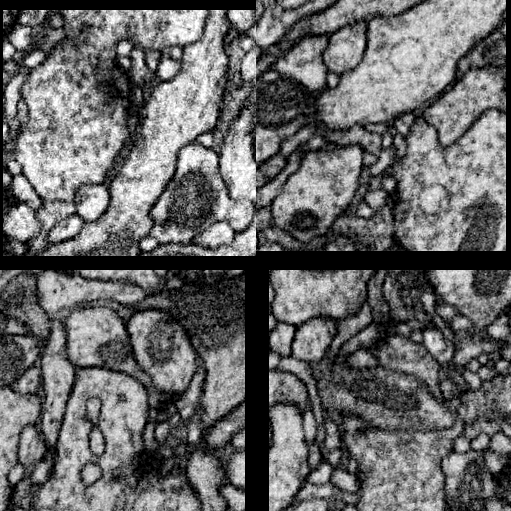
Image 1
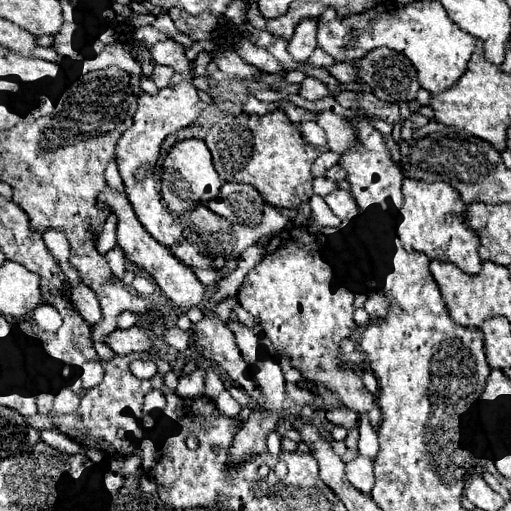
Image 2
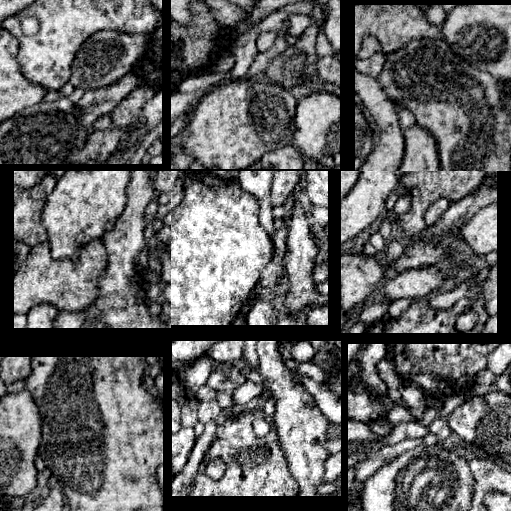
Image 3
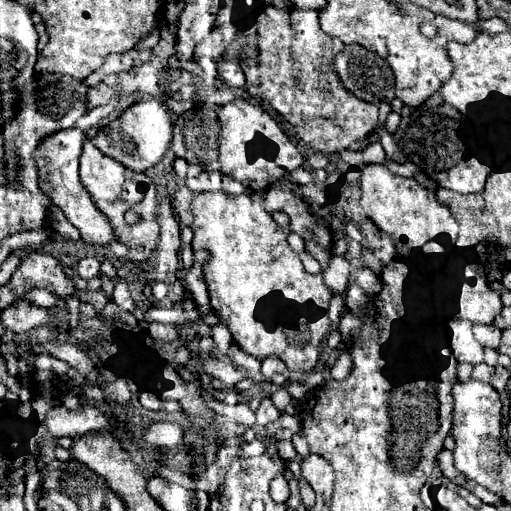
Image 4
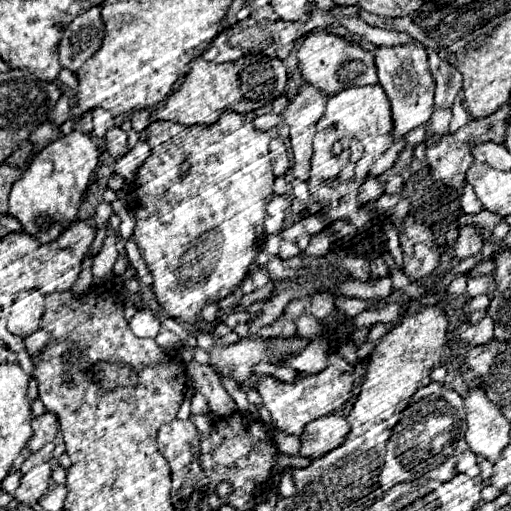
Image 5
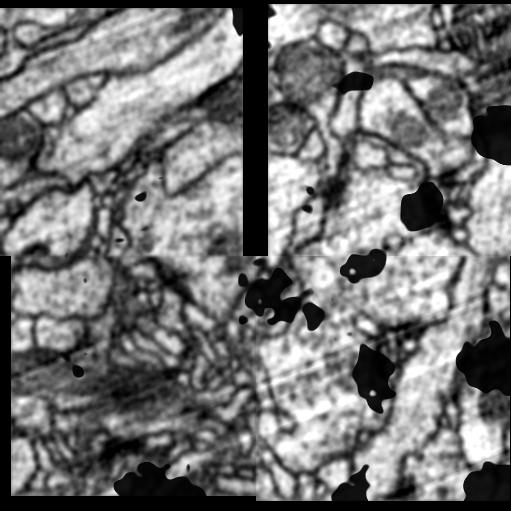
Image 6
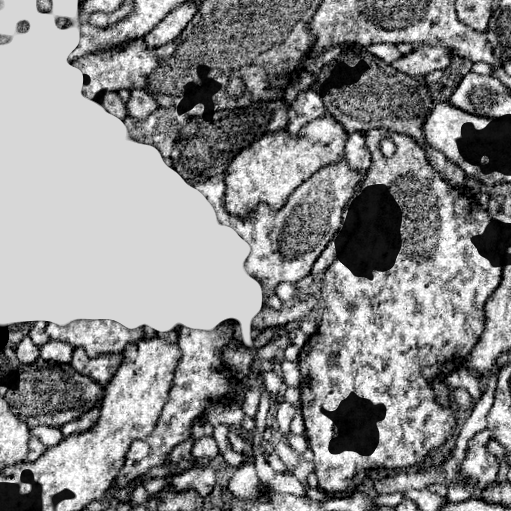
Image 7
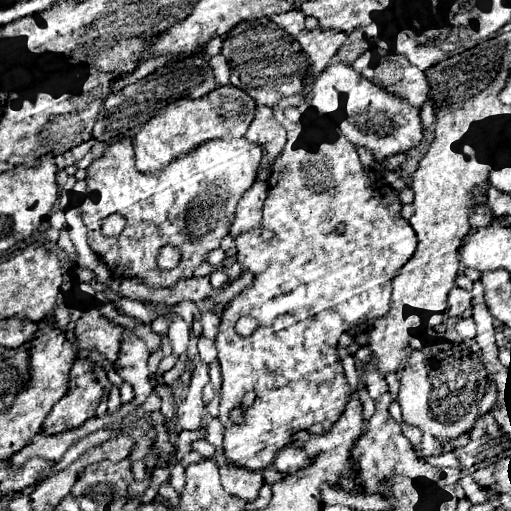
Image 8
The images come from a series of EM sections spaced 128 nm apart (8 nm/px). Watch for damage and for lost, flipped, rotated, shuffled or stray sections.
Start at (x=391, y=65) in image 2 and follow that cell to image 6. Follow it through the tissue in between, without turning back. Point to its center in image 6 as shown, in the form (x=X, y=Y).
(x=80, y=93)

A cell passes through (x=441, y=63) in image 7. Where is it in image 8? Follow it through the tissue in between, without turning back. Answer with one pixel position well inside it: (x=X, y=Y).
(x=318, y=47)

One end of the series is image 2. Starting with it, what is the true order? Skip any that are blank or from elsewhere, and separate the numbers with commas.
2, 3, 4, 5, 1, 6, 8, 7

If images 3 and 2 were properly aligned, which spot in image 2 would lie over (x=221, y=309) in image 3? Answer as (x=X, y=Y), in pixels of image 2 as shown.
(x=292, y=352)

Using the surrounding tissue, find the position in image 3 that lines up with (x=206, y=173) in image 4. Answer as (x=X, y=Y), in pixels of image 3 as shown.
(x=270, y=159)

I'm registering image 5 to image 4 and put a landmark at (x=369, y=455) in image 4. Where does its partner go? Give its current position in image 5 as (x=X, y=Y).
(x=122, y=414)

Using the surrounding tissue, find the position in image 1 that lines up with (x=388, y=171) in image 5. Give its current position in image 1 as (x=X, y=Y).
(x=138, y=451)

